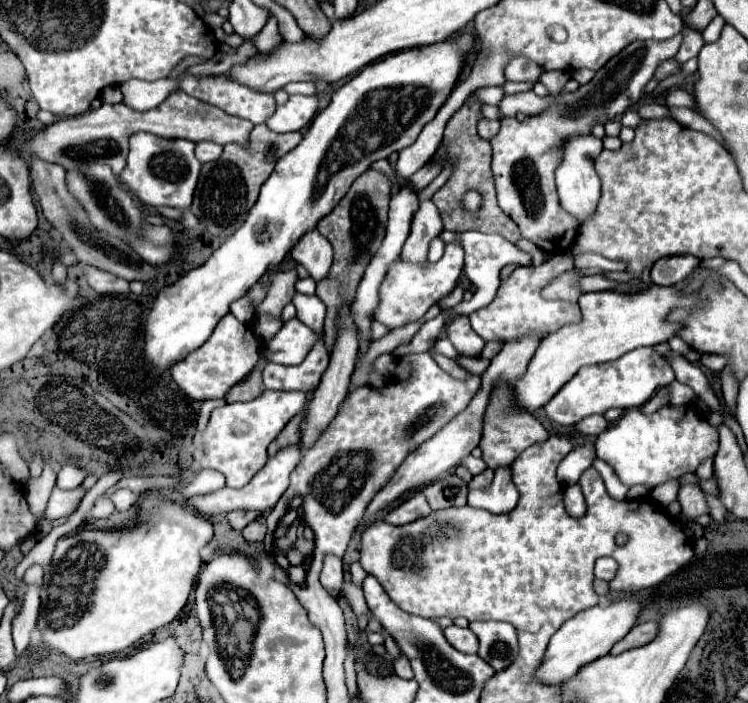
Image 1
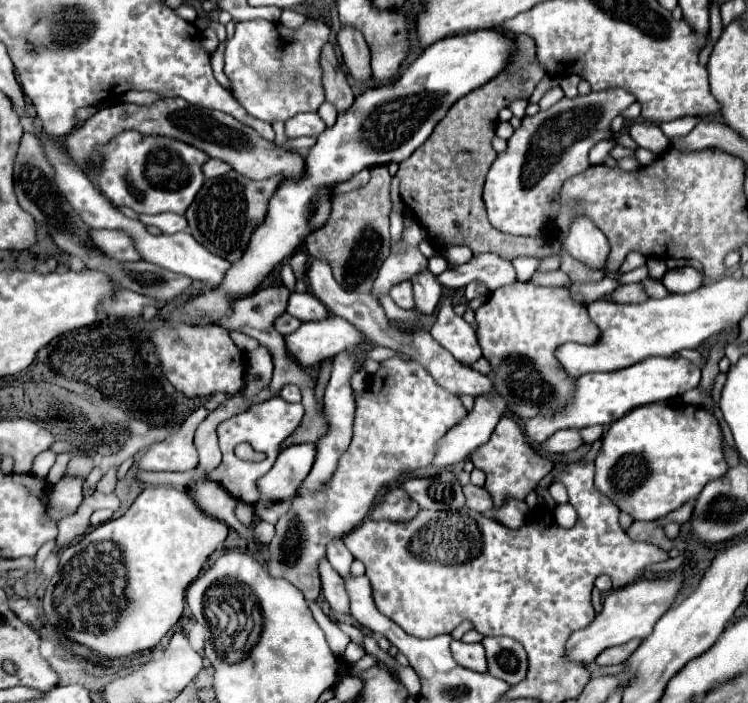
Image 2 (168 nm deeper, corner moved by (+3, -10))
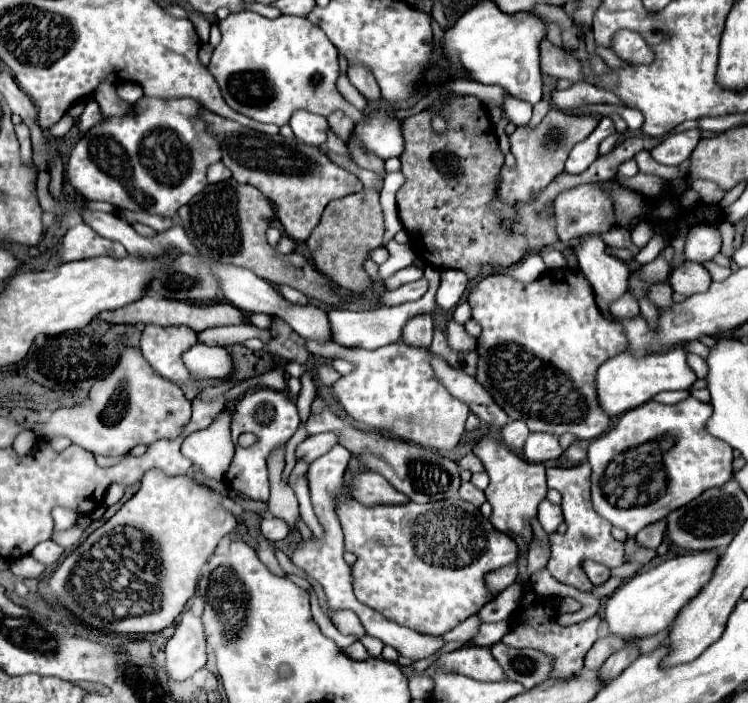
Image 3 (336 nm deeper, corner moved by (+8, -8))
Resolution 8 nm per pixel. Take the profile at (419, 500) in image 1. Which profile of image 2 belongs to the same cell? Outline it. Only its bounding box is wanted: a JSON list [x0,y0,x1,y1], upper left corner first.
[371,487,421,523]

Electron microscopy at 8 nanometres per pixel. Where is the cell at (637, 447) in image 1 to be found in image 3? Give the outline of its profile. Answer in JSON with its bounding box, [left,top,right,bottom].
[588,395,732,539]

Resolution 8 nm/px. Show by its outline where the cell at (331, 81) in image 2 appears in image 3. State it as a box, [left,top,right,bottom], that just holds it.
[328,111,354,143]

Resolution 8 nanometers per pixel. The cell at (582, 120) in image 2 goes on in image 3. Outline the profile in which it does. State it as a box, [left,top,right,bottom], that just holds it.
[498,109,598,205]

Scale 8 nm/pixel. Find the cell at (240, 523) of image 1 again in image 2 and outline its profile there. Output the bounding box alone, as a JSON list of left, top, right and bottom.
[235,501,255,527]

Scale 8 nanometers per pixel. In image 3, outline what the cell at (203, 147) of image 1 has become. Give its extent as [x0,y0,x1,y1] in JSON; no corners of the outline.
[208,161,232,183]

